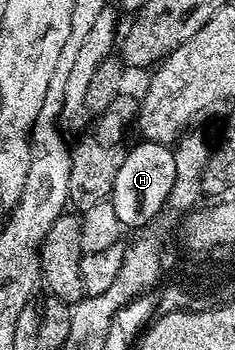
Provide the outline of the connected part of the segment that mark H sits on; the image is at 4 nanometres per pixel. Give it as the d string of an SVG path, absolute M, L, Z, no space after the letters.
M142 140L138 142L138 145L131 147L129 151L126 153L126 157L124 158L124 163L120 166L120 171L116 174L116 182L112 186L112 190L110 191L110 201L112 202L112 206L116 206L116 214L120 217L120 222L122 223L123 229L130 230L130 228L138 228L134 230L142 230L145 224L150 224L154 219L157 218L158 215L162 212L162 207L165 209L167 207L168 201L170 199L170 194L172 192L172 182L176 180L176 158L174 157L174 150L171 145L168 144L157 144L154 140Z

